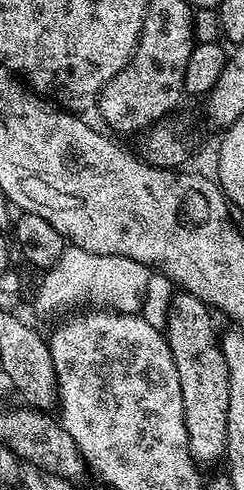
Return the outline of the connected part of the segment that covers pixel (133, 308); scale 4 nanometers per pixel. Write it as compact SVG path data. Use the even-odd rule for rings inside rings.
M67 244L66 250L56 259L56 263L41 274L38 294L34 305L42 313L58 313L61 309L70 309L84 301L96 301L97 306L105 307L115 313L137 314L146 301L146 292L150 289L152 270L149 265L136 263L120 255L96 255L80 247Z

